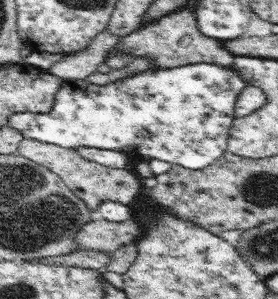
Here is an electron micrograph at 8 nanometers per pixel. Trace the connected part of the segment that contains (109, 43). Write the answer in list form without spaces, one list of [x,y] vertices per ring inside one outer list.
[[[106,30],[100,32],[89,42],[89,45],[77,51],[75,56],[67,56],[65,60],[57,62],[53,68],[49,68],[51,74],[59,76],[65,81],[87,80],[89,76],[97,74],[97,68],[104,62],[104,54],[119,40],[119,36],[113,36]]]

